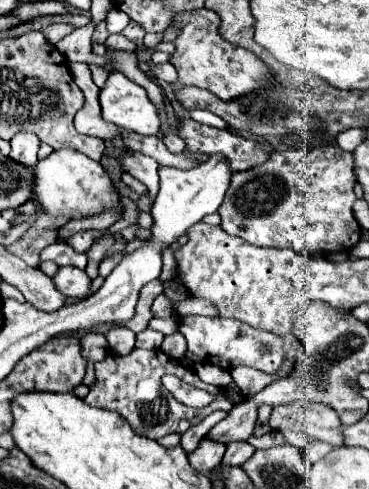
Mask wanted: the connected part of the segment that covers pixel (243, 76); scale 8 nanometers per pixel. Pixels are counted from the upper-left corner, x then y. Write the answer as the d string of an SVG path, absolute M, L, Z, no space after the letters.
M206 8L178 12L172 16L172 26L178 26L178 36L174 40L176 50L170 54L170 64L176 68L178 74L178 78L172 82L172 90L180 90L184 86L198 86L210 90L222 100L232 100L264 88L270 82L270 72L264 62L260 62L252 52L222 40L218 32L220 18L216 12Z

